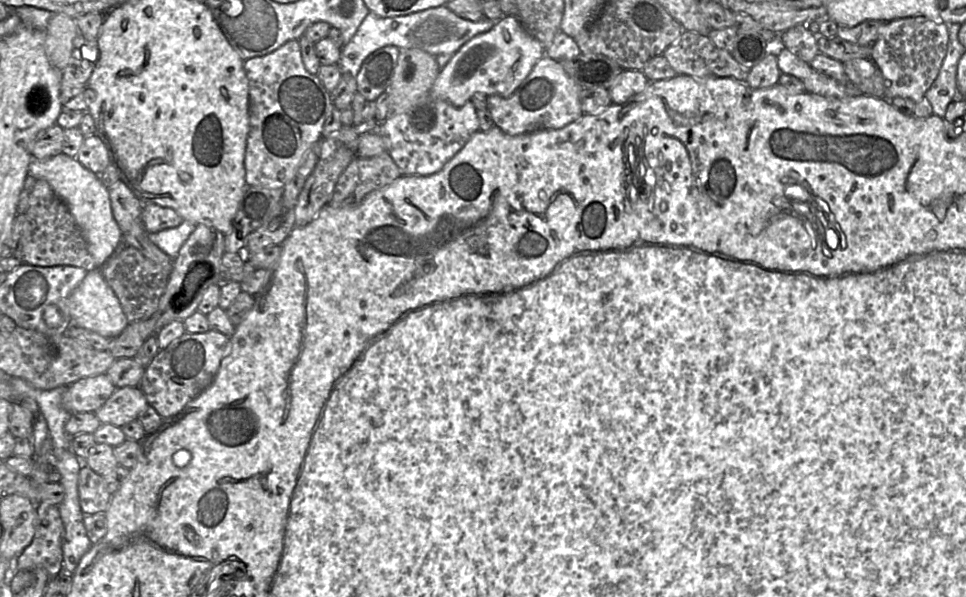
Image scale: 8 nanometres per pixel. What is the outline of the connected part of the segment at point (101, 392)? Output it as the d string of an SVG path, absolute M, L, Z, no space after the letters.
M107 374L81 378L67 386L62 406L70 413L95 412L115 390Z

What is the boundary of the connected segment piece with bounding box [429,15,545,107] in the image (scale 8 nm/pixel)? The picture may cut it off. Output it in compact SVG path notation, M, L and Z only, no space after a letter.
M508 15L487 32L465 43L440 70L429 93L456 107L463 106L477 93L509 97L545 55L544 46L522 26L517 16Z

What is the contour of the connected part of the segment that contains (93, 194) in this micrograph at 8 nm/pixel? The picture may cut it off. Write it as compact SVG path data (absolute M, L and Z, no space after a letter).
M64 153L42 160L33 158L28 167L28 174L36 180L46 180L64 202L86 241L96 268L101 268L123 242L123 233L114 219L109 189L102 183L100 174L91 172L75 157Z

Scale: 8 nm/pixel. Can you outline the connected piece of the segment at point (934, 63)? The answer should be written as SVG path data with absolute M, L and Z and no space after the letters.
M924 17L900 18L881 25L878 38L872 45L871 60L886 80L885 98L903 97L915 103L921 101L939 74L948 41L947 24Z

